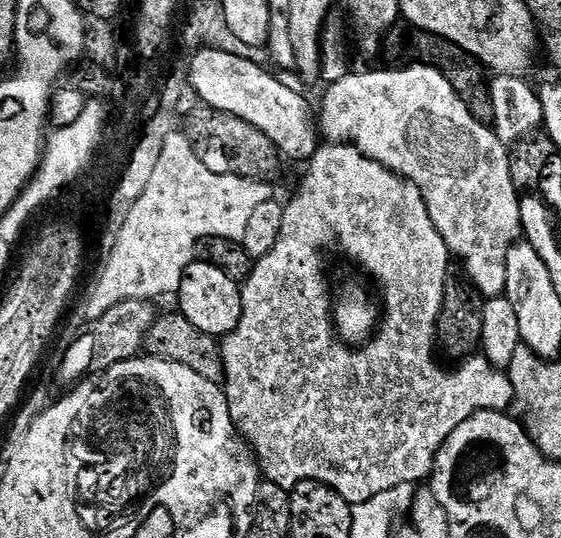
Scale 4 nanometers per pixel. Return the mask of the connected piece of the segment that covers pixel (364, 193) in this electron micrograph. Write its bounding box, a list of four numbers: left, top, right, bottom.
[221,142,511,506]

